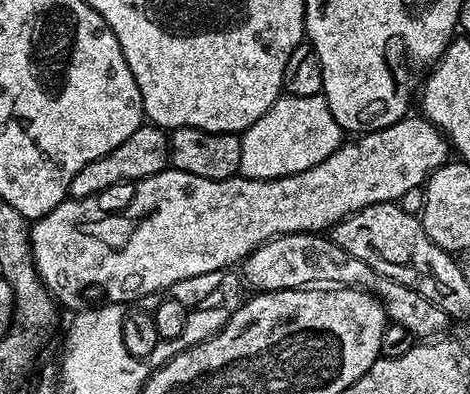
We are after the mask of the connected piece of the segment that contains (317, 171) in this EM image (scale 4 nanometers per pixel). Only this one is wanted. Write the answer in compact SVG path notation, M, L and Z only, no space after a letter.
M408 115L397 123L393 123L384 129L378 129L372 133L364 133L348 140L340 145L329 159L317 163L317 167L309 167L309 171L301 171L297 175L283 174L281 177L260 177L258 175L236 175L229 179L201 179L201 175L189 175L180 169L162 169L157 175L149 175L141 181L134 182L131 193L131 202L124 207L120 213L107 213L104 217L99 217L96 221L91 221L91 204L87 199L68 199L61 202L49 215L38 218L30 226L31 230L31 254L35 260L35 269L39 272L39 278L45 283L45 287L54 295L56 302L64 310L80 311L90 309L92 306L101 305L122 305L135 303L138 297L147 297L150 293L155 293L158 289L170 290L171 285L180 283L183 279L190 279L195 275L209 275L226 270L226 265L238 266L243 258L248 257L253 249L259 245L264 245L266 241L271 241L275 237L284 237L290 233L317 233L330 230L339 224L349 215L369 207L373 203L385 203L386 201L398 202L405 191L420 188L431 176L431 172L437 167L447 164L449 160L449 142L440 129L433 122L427 120L422 115Z

